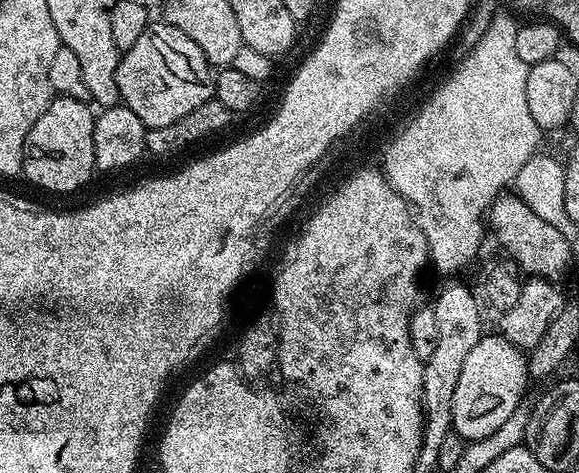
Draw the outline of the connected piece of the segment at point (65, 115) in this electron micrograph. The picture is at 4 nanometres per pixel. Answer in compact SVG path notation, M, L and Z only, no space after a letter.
M60 95L52 98L51 104L45 109L45 113L41 113L41 117L37 117L37 121L33 125L33 129L29 129L29 137L25 141L25 149L23 150L23 175L31 183L36 183L39 187L44 187L47 191L75 191L78 187L83 187L91 179L91 174L96 174L95 154L93 153L93 129L95 128L96 112L84 100L74 99L68 95Z

